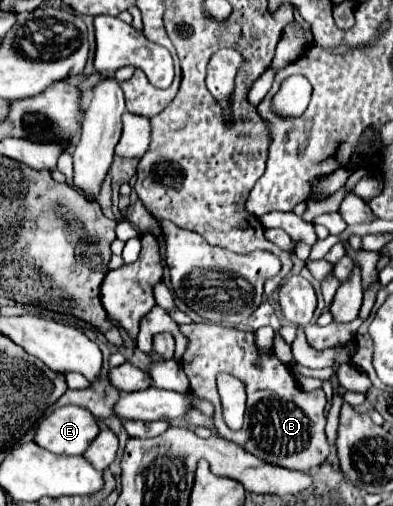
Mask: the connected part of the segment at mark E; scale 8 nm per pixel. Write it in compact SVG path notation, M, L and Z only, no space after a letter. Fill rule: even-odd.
M67 405L55 409L39 423L35 443L51 453L81 455L97 435L97 419L83 407Z

